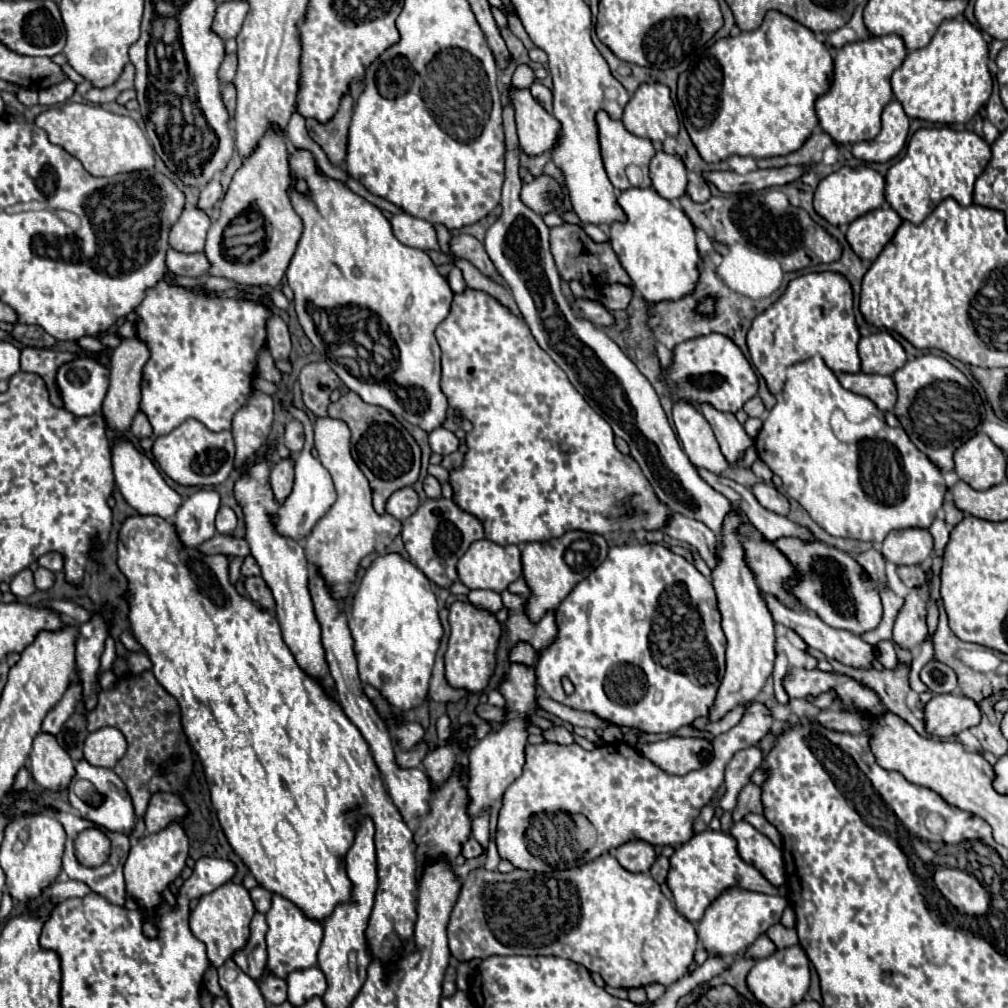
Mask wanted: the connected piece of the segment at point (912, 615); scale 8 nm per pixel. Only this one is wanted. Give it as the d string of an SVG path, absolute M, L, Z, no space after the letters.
M928 586L914 590L912 594L906 596L906 602L896 618L894 624L894 634L892 634L892 644L904 648L904 650L912 650L918 648L926 636L926 604L928 600Z

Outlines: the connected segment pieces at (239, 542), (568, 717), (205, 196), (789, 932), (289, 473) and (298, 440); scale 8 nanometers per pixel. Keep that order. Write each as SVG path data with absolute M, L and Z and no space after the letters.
M214 534L210 540L206 540L200 550L204 554L228 554L228 556L248 556L250 548L244 538L230 536L230 534Z
M540 696L540 698L538 698L538 706L540 706L542 710L558 716L560 720L570 722L572 726L586 726L586 728L592 728L592 730L598 730L598 728L600 728L600 730L606 730L606 728L610 726L608 722L602 722L598 716L594 716L594 714L590 714L590 712L572 710L572 708L564 706L564 704L558 704L558 702L550 700L550 698L542 698L542 696Z
M212 180L202 192L200 192L200 202L198 202L198 208L200 210L208 210L208 208L214 208L214 204L224 196L224 190L220 186L218 180Z
M774 924L766 936L776 944L776 948L788 948L788 946L796 946L799 943L796 930L794 928L784 928L782 924Z
M278 460L276 466L272 468L270 482L272 482L276 502L284 504L284 500L288 498L288 492L292 492L292 484L294 484L294 460Z
M290 420L286 424L286 432L284 432L284 444L292 454L302 452L304 446L304 432L302 432L302 424L298 420Z

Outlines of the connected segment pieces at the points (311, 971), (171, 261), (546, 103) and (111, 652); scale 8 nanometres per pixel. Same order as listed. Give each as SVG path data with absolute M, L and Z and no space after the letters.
M318 966L290 972L286 982L288 982L288 1002L292 1006L300 1006L314 996L322 996L326 990L326 978Z
M170 248L166 254L166 266L172 274L196 278L196 276L206 274L208 260L204 254L184 254L184 252Z
M534 82L530 86L530 92L536 98L536 102L540 102L544 106L546 112L552 112L552 92L546 86L542 86L540 82Z
M108 636L108 640L104 642L104 654L102 654L102 668L100 668L100 672L102 670L108 670L110 666L112 666L112 662L114 662L114 656L116 656L116 646L114 646L114 638L112 636Z

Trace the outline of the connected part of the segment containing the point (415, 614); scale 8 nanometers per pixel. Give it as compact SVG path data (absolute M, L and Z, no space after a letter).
M396 552L376 556L352 598L348 626L354 638L360 680L374 686L396 710L410 710L422 704L442 638L430 580Z

